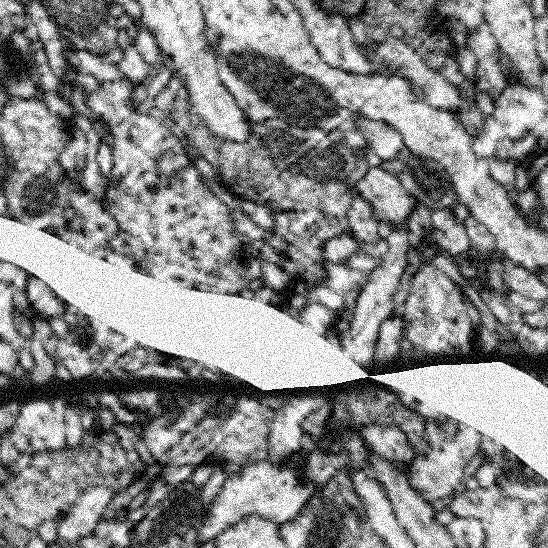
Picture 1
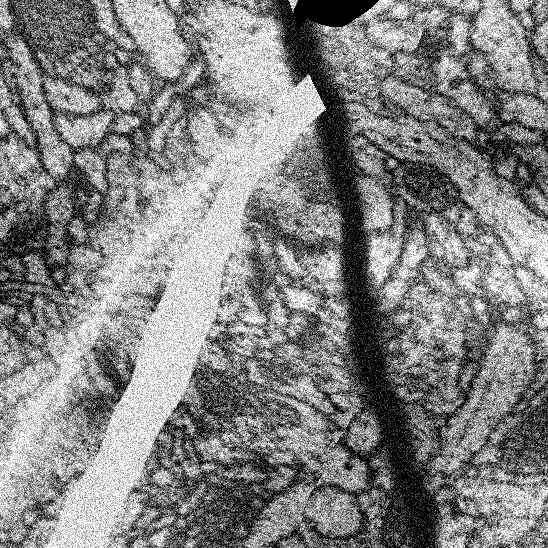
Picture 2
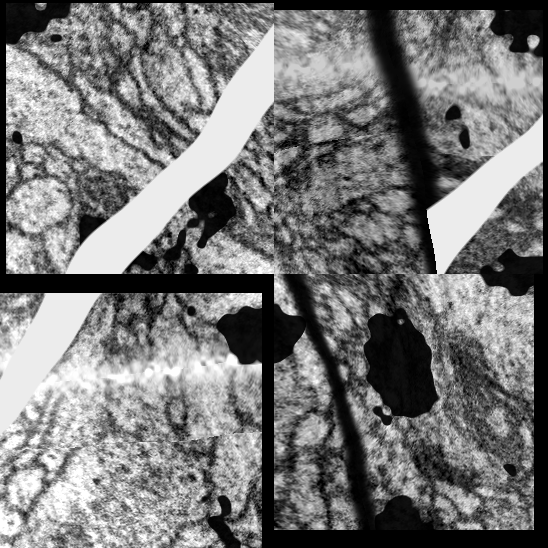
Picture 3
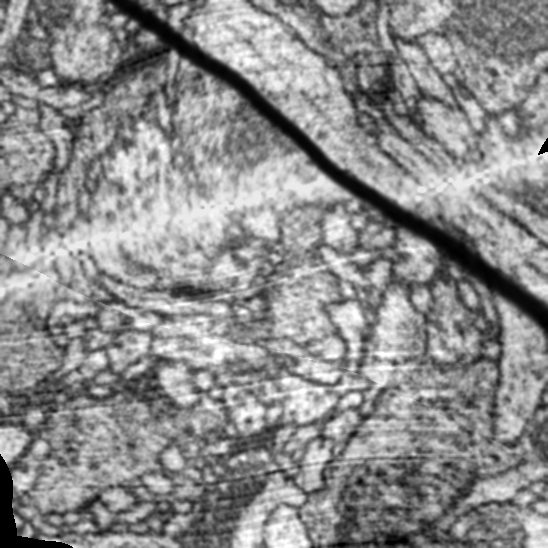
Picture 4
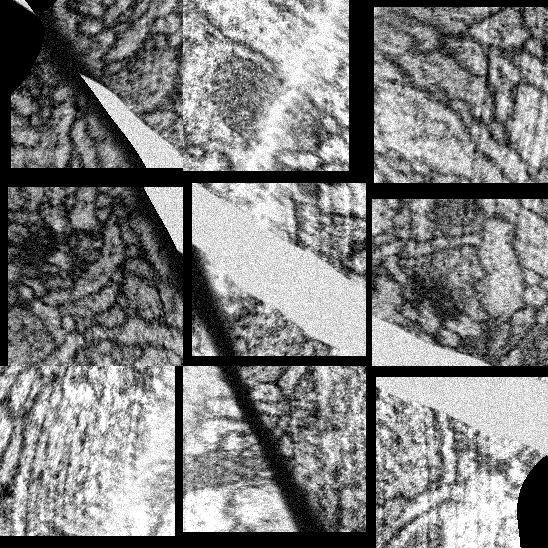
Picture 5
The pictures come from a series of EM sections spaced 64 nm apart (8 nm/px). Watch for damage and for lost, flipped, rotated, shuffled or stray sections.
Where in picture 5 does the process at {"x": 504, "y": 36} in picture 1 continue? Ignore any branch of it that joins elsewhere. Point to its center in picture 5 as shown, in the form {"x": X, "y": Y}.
{"x": 533, "y": 125}

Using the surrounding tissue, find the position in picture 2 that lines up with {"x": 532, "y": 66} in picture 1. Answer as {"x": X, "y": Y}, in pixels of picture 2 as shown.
{"x": 524, "y": 70}

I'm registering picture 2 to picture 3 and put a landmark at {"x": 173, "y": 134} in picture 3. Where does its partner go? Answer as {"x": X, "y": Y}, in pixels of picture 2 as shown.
{"x": 505, "y": 123}

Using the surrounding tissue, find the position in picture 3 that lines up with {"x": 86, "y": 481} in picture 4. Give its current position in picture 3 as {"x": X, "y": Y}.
{"x": 356, "y": 183}

